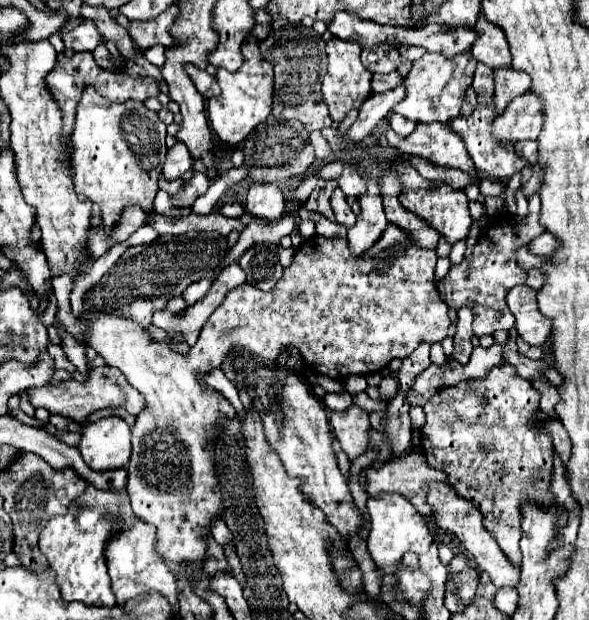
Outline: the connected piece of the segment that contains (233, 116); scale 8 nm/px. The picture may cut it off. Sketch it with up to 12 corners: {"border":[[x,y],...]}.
{"border":[[249,35],[237,73],[207,99],[213,131],[241,143],[273,107],[273,65]]}

